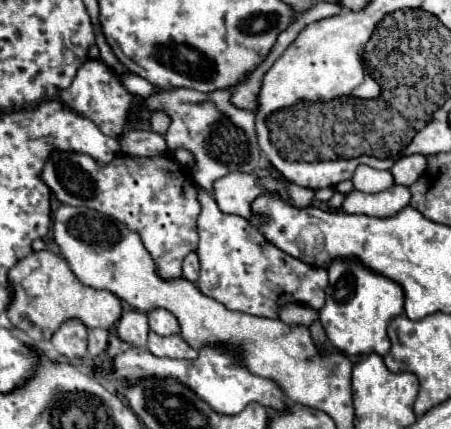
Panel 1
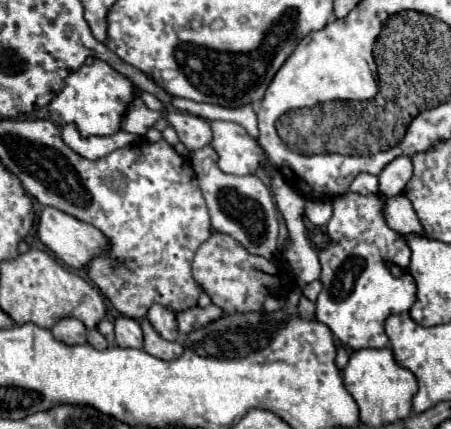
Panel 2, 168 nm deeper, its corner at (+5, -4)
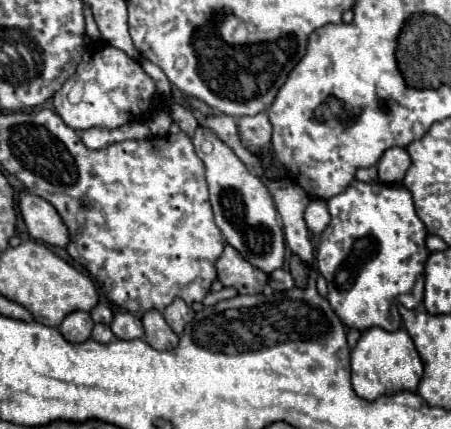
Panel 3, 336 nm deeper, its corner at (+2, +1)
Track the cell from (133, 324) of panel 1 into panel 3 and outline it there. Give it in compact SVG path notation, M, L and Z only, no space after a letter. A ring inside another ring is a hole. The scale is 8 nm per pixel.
M117 313L113 323L111 323L111 331L119 337L119 339L141 339L145 335L141 319L131 315L131 313Z

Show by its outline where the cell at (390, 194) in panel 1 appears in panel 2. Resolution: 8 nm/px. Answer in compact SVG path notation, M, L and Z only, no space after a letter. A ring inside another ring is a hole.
M402 194L398 198L386 198L384 216L388 226L392 226L400 234L418 234L424 236L424 228L412 210L412 204Z

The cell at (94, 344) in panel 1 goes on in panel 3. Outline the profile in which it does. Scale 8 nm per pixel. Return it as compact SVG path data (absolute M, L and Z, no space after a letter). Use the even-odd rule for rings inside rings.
M95 325L91 337L93 337L95 341L99 341L99 343L111 343L111 341L115 339L113 331L111 331L107 325Z

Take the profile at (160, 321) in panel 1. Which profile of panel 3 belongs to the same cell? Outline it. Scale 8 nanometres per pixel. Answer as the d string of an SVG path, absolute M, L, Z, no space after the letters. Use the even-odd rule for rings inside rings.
M175 299L171 305L167 305L167 307L163 309L163 317L165 317L167 325L169 325L177 335L181 335L183 329L185 329L185 325L191 323L191 319L193 319L193 309L187 307L183 299Z

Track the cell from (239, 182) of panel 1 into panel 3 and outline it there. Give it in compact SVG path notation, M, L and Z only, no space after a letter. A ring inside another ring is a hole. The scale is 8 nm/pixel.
M197 127L193 145L197 157L205 163L205 179L209 185L209 201L215 213L215 223L225 235L227 243L233 245L241 253L241 257L255 265L257 269L265 273L279 269L285 257L285 235L277 221L277 209L273 205L269 189L211 131Z

